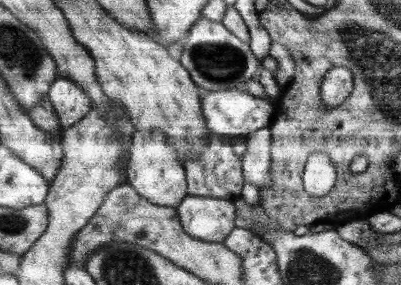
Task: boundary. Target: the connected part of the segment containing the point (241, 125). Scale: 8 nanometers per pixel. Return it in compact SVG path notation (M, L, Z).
M239 89L208 91L201 96L203 118L210 132L229 135L231 138L247 136L260 128L269 127L274 114L274 105L269 99L262 99Z

